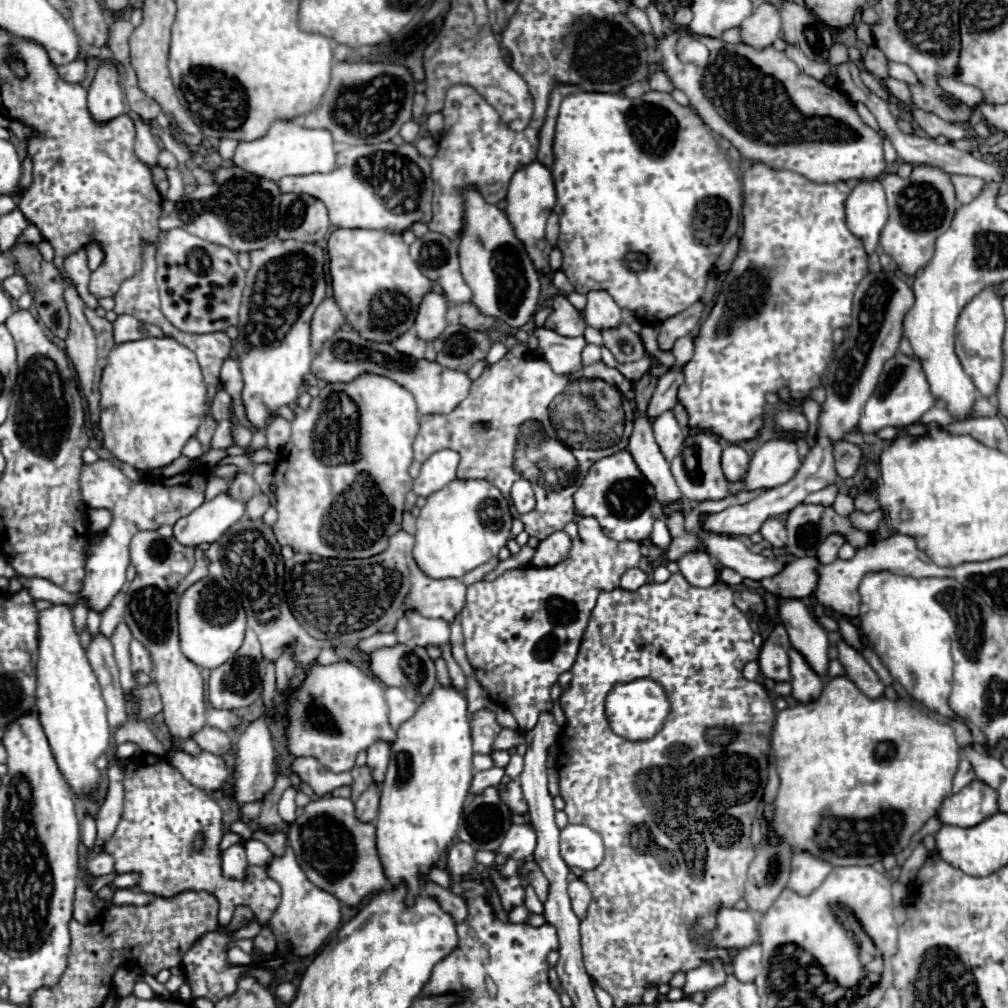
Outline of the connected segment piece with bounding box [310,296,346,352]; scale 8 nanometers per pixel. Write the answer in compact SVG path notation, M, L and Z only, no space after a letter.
M328 296L320 304L320 308L316 308L316 312L312 316L312 336L310 336L310 342L312 342L314 352L320 352L324 340L328 340L328 336L332 336L340 328L340 324L346 324L346 318L340 312L340 308L336 306L334 298Z

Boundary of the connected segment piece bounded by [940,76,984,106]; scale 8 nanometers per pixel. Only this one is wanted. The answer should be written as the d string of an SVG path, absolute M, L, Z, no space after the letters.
M940 76L940 86L946 92L954 94L960 102L964 102L968 106L974 106L974 104L982 104L984 102L984 96L982 96L980 90L976 90L974 86L966 86L966 84L950 78L950 76Z

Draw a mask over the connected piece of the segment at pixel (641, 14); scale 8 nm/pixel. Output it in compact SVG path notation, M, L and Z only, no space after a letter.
M630 6L630 10L628 10L628 18L644 32L644 34L648 34L648 36L652 36L652 26L650 26L650 22L648 22L648 16L646 16L646 12L644 10L640 10L640 8L634 8L634 6Z

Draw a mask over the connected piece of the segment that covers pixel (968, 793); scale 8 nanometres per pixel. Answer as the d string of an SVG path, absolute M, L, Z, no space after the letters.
M972 780L958 794L942 802L940 818L944 824L970 828L998 812L998 792L980 780Z

